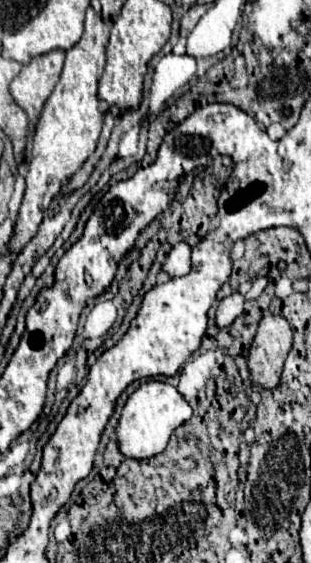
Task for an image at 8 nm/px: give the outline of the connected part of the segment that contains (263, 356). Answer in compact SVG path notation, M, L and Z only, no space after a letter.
M267 313L261 319L257 335L249 347L251 379L265 389L277 387L291 347L293 331L285 317Z

